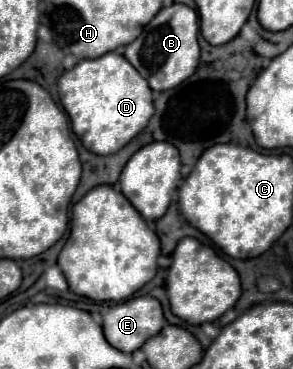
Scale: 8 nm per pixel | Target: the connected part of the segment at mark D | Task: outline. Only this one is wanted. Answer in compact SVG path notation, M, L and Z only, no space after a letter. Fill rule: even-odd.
M115 51L97 59L79 61L59 77L57 87L61 107L71 119L75 135L85 149L97 155L117 153L147 127L153 115L151 89L145 77L141 77L141 73Z

